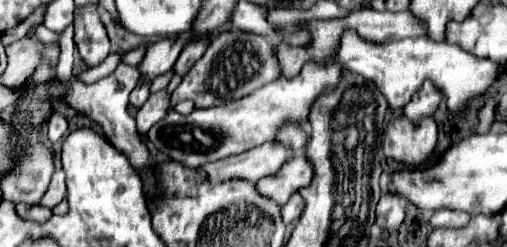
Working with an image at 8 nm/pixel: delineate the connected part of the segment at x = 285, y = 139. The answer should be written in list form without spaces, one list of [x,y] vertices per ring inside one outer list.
[[[286,125],[286,129],[282,129],[282,133],[278,133],[278,137],[276,137],[276,141],[290,145],[294,151],[304,147],[306,139],[308,139],[306,133],[298,125]]]

